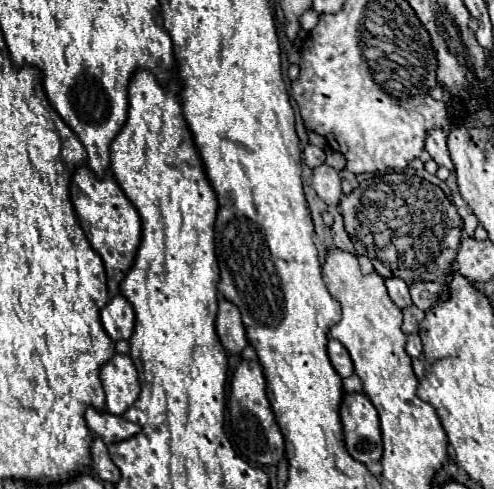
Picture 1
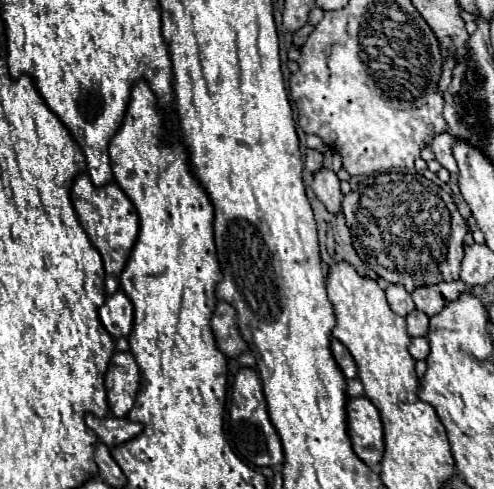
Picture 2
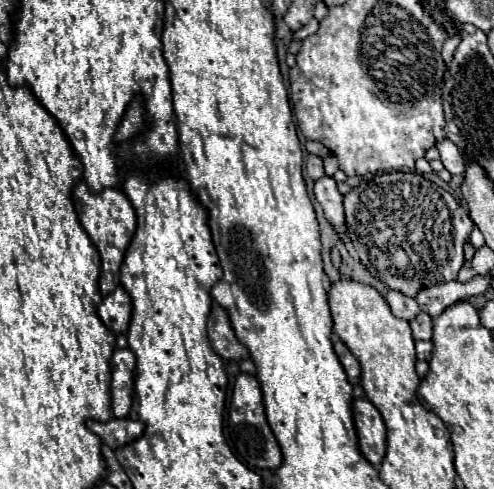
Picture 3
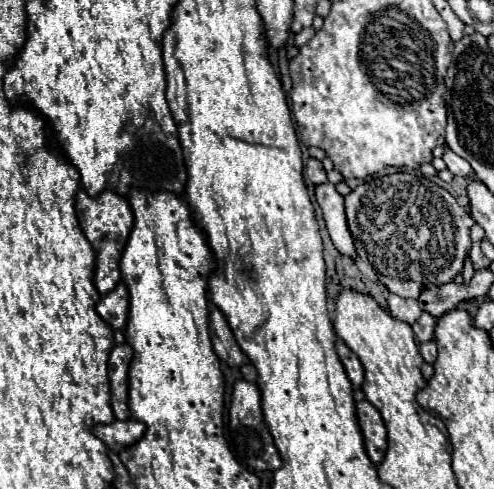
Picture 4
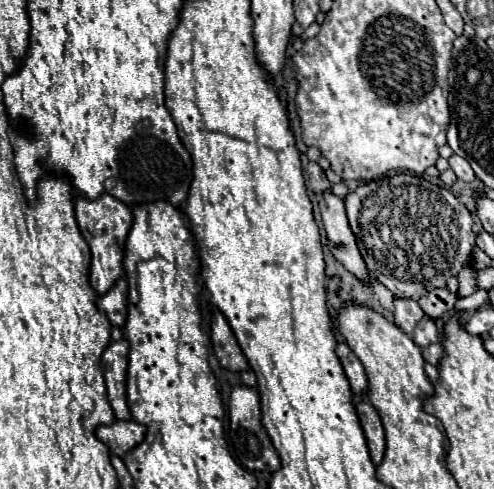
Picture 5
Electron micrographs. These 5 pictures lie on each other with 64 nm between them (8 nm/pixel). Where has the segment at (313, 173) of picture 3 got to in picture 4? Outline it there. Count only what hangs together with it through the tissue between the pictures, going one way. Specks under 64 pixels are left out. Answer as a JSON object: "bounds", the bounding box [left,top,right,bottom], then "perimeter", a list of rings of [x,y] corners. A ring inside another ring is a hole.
{"bounds":[306,158,326,186],"perimeter":[[[310,158],[308,164],[306,164],[306,176],[310,178],[310,182],[312,182],[314,186],[324,184],[324,182],[326,182],[326,172],[324,172],[324,168],[322,168],[322,162]]]}

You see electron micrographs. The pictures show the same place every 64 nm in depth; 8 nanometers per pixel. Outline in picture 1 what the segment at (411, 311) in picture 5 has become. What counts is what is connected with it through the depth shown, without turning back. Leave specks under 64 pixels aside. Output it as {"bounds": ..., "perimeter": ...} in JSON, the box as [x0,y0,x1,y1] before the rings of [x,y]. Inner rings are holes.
{"bounds":[386,278,412,310],"perimeter":[[[388,278],[386,280],[386,288],[388,288],[388,296],[392,298],[392,302],[404,310],[408,308],[408,304],[412,304],[412,298],[410,298],[410,292],[408,292],[408,286],[404,280],[400,278]]]}

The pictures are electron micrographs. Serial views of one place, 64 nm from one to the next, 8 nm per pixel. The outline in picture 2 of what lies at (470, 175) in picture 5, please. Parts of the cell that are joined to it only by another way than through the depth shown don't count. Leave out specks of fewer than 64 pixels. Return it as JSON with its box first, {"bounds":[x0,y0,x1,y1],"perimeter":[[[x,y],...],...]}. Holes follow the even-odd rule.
{"bounds":[432,132,458,174],"perimeter":[[[444,132],[444,134],[438,134],[434,140],[432,140],[432,150],[436,154],[436,160],[450,172],[450,174],[456,174],[458,172],[458,166],[456,166],[456,160],[452,156],[452,144],[454,144],[454,138]]]}

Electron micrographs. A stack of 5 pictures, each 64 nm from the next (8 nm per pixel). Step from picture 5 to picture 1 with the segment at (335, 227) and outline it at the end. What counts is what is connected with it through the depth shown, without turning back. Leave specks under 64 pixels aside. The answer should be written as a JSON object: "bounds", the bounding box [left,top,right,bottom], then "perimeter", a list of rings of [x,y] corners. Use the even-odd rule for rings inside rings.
{"bounds":[312,164,342,204],"perimeter":[[[322,164],[314,170],[312,176],[312,186],[316,190],[316,194],[326,202],[326,204],[338,204],[342,190],[340,190],[340,176],[334,168],[330,168],[328,164]]]}

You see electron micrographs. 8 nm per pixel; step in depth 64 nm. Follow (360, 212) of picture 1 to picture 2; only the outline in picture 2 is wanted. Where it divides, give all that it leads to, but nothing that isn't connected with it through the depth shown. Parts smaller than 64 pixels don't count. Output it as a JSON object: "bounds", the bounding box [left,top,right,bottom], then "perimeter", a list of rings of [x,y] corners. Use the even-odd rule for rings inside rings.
{"bounds":[342,172,468,292],"perimeter":[[[410,172],[368,176],[358,184],[356,190],[344,196],[342,212],[346,218],[346,226],[352,232],[352,246],[360,260],[390,284],[400,284],[408,292],[412,292],[420,286],[458,280],[460,260],[464,258],[464,236],[468,232],[468,222],[460,216],[452,196],[444,192],[438,184]]]}

